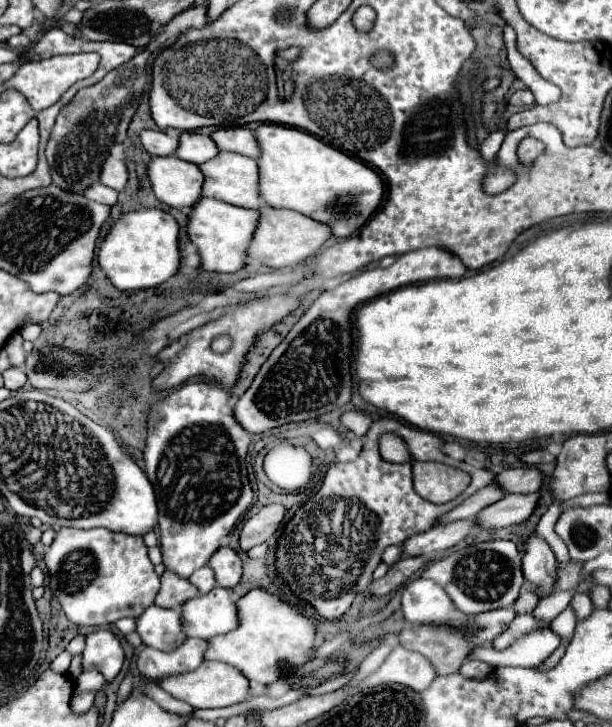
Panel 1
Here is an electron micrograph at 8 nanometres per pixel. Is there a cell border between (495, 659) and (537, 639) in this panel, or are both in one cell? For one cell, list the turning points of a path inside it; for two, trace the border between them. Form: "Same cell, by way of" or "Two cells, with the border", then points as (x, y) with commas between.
Same cell, by way of (516, 657)

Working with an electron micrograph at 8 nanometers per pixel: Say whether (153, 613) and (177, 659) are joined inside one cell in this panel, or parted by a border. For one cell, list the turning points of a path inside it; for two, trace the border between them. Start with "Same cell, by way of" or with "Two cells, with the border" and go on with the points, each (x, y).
Two cells, with the border (147, 647), (161, 651), (172, 651), (177, 649), (180, 644), (183, 644), (187, 637)

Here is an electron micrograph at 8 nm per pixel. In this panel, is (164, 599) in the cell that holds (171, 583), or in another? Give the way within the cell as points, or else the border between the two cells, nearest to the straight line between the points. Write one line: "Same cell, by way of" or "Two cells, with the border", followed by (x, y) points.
Same cell, by way of (167, 590)

